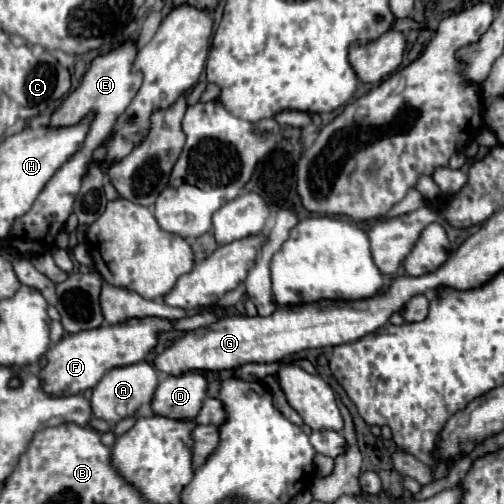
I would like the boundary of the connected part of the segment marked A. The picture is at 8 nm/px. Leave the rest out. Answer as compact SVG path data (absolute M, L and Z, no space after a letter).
M144 360L130 366L112 368L104 374L104 378L98 382L98 386L92 392L92 412L96 418L116 424L122 418L128 418L130 414L138 414L142 406L150 404L154 398L156 386L158 386L158 370L152 366L152 362Z

